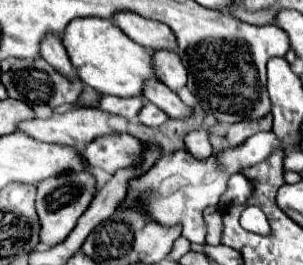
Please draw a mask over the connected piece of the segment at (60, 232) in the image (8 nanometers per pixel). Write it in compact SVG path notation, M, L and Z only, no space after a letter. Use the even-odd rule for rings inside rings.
M70 171L58 177L44 179L38 185L38 197L36 197L36 211L42 223L40 241L48 245L62 243L76 227L76 221L80 219L80 215L88 209L94 195L96 195L96 177L90 171L78 171L78 173Z

